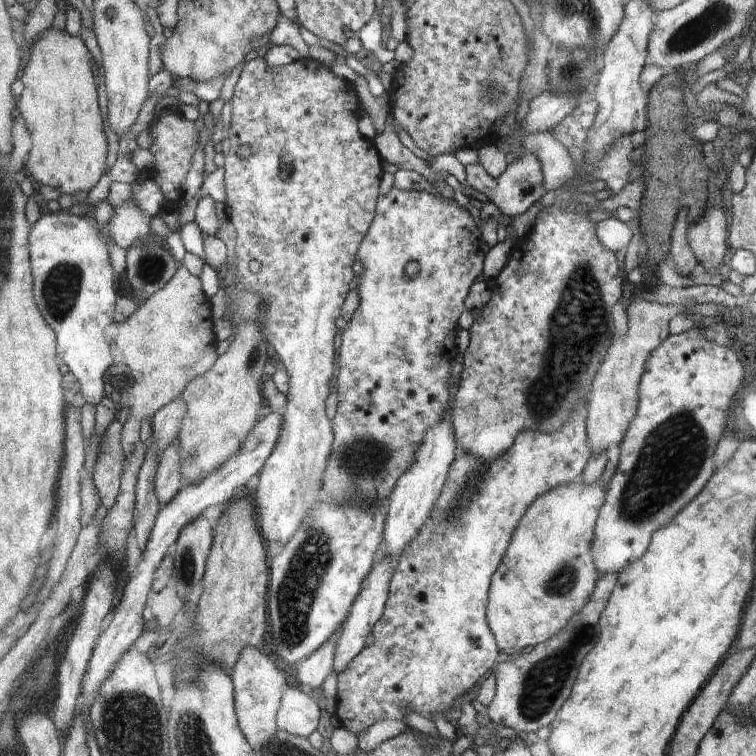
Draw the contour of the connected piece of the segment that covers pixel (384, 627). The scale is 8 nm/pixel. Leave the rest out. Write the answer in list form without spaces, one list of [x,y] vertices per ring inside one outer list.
[[[578,403],[571,417],[566,419],[565,423],[562,423],[561,429],[549,433],[539,431],[538,429],[525,430],[517,436],[513,446],[497,459],[491,461],[481,459],[474,453],[462,453],[461,456],[456,455],[456,458],[453,460],[454,468],[449,468],[450,480],[446,480],[446,488],[442,487],[441,490],[442,500],[438,500],[438,508],[434,508],[434,512],[430,513],[430,524],[426,524],[426,528],[422,528],[422,532],[417,534],[418,540],[414,540],[414,544],[410,544],[410,548],[406,548],[406,552],[402,551],[399,558],[395,560],[395,569],[393,570],[391,586],[389,587],[389,593],[383,608],[383,615],[371,626],[374,642],[369,646],[365,646],[360,651],[360,654],[357,654],[351,660],[351,663],[348,663],[347,667],[337,674],[337,697],[335,698],[335,704],[336,718],[339,720],[340,726],[358,736],[373,722],[384,719],[404,720],[404,712],[408,709],[412,709],[431,720],[430,714],[432,714],[432,711],[446,712],[450,708],[450,704],[460,694],[464,696],[466,692],[472,692],[472,686],[480,681],[480,678],[486,672],[490,672],[490,668],[494,666],[494,662],[496,662],[498,654],[500,654],[497,642],[494,642],[494,635],[488,626],[486,618],[486,603],[492,575],[498,568],[504,552],[506,552],[510,544],[510,539],[516,525],[524,516],[530,504],[538,496],[553,490],[554,487],[581,478],[586,463],[589,462],[593,455],[592,447],[589,444],[587,407],[583,406],[582,403]]]

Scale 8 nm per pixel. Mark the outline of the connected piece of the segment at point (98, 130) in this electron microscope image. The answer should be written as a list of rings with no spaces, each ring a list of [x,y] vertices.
[[[52,27],[32,46],[31,51],[31,59],[23,71],[25,91],[18,100],[33,140],[28,168],[38,182],[62,189],[63,193],[89,192],[107,174],[106,162],[110,158],[106,122],[98,94],[99,71],[94,65],[90,48],[81,35]]]

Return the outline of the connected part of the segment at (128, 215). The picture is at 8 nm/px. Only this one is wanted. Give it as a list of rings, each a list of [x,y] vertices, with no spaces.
[[[131,198],[116,210],[111,220],[111,227],[113,238],[121,247],[130,250],[139,243],[140,238],[151,234],[150,219],[152,217],[142,214]]]

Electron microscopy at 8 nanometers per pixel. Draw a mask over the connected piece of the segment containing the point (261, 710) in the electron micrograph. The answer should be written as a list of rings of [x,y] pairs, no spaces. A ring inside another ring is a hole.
[[[242,648],[239,659],[231,668],[234,672],[233,688],[236,692],[237,719],[240,721],[241,731],[245,733],[249,743],[261,755],[263,748],[278,732],[277,712],[281,706],[280,698],[286,688],[286,676],[278,670],[278,666],[264,654],[262,648]]]

